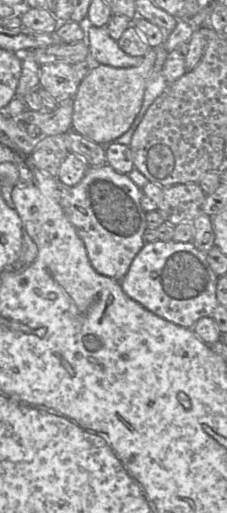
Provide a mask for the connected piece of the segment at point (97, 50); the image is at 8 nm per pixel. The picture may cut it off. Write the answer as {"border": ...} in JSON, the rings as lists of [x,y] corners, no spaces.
{"border":[[[87,16],[79,23],[84,32],[84,41],[89,46],[89,58],[98,64],[115,68],[139,66],[141,56],[130,56],[120,49],[117,41],[109,35],[107,25],[95,27]]]}

